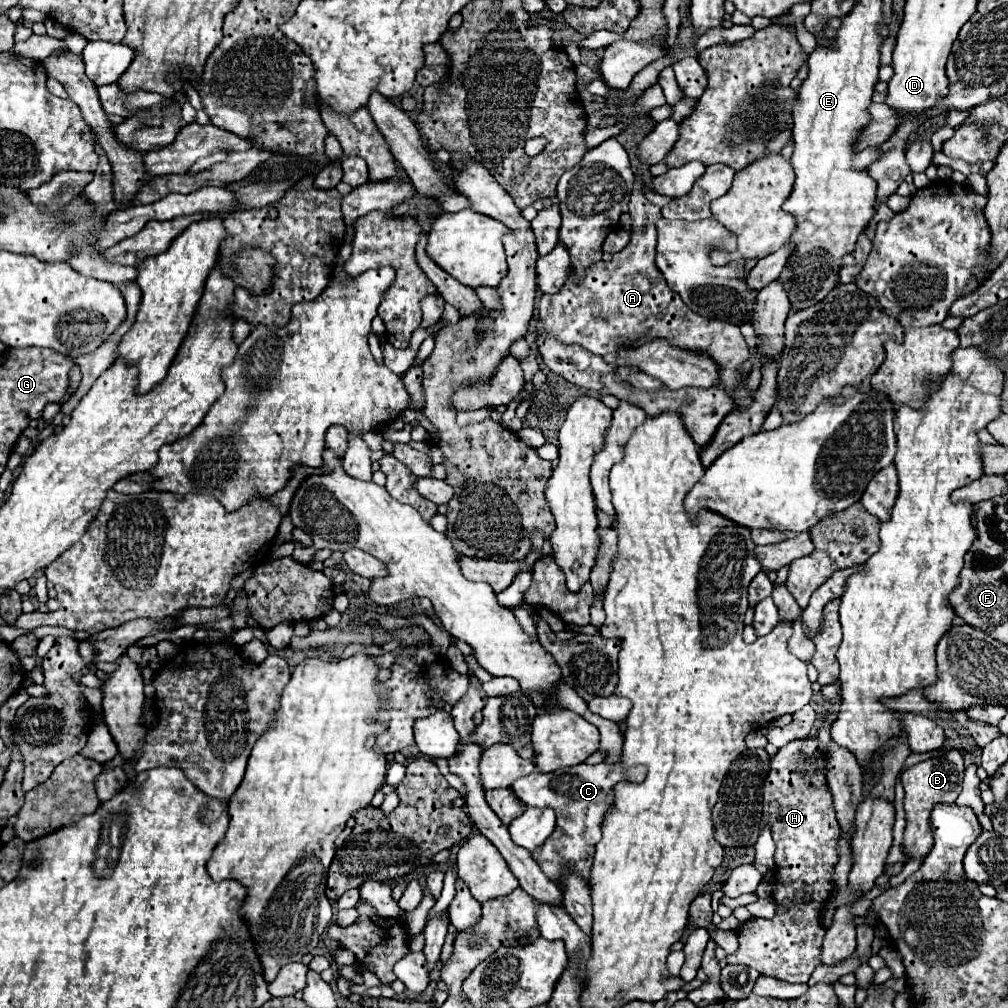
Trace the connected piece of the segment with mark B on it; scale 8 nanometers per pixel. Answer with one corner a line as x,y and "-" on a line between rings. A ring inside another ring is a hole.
951,740
945,742
945,746
949,746
951,750
947,750
945,756
941,758
933,758
933,760
925,760
919,762
911,768
907,768
901,776
903,788
905,788
905,838
903,838
903,854
907,858
925,858
931,852
933,846
933,832
929,826
929,814
933,810
935,804
955,804
959,790
963,786
963,756
959,750
955,750
955,744

